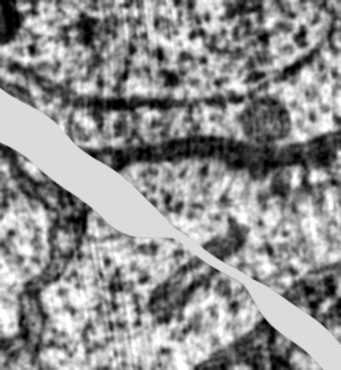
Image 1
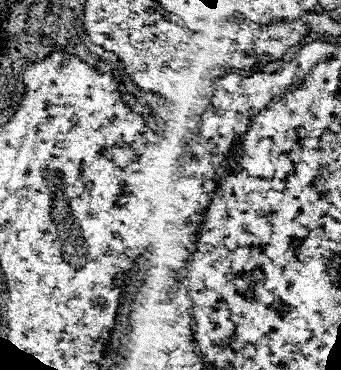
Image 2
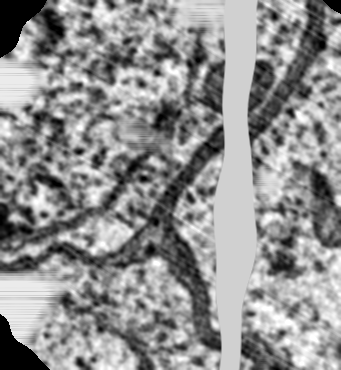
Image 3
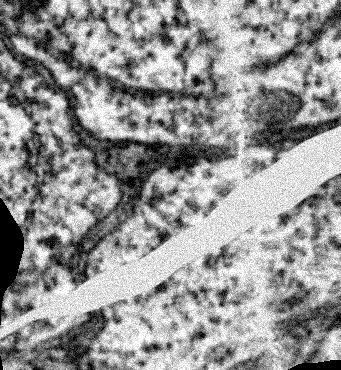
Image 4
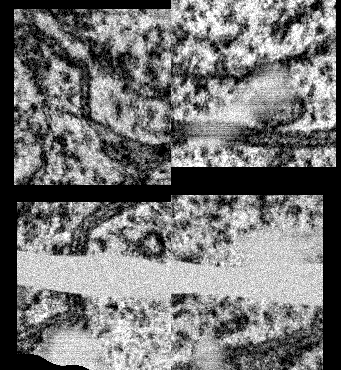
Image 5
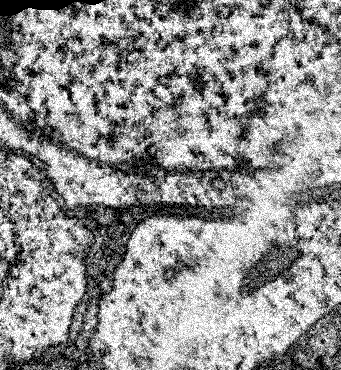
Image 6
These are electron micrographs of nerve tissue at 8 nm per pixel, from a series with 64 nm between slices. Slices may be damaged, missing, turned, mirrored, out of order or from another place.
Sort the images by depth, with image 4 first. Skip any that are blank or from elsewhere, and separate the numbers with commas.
4, 5, 3, 1, 2, 6

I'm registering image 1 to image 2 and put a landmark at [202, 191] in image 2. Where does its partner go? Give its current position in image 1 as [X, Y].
[167, 116]

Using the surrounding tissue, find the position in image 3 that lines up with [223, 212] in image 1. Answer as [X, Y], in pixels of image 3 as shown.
[289, 147]

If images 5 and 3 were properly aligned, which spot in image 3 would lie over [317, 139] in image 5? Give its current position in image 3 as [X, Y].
[296, 72]

